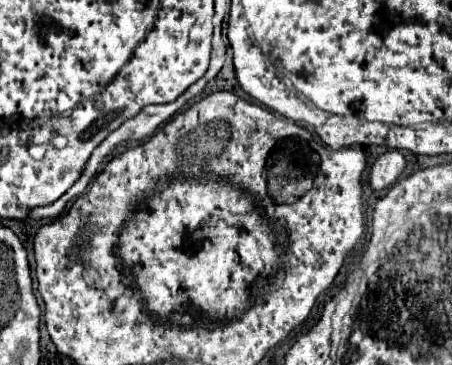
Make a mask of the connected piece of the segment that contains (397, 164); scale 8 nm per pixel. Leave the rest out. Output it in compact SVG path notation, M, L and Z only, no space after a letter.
M396 150L384 152L382 156L376 158L376 162L370 168L370 174L368 174L370 188L372 190L388 188L390 184L394 184L400 178L404 166L406 166L406 160L400 152L396 152Z

